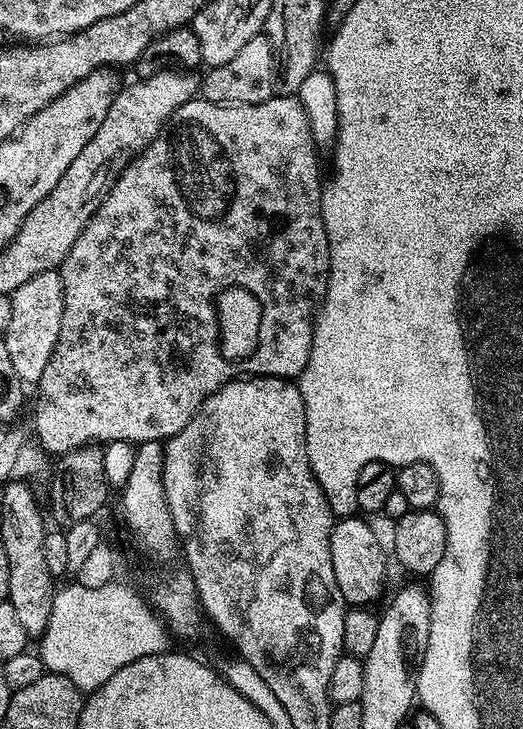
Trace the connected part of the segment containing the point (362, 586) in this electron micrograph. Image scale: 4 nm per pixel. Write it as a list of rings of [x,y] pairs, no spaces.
[[[359,515],[337,519],[330,534],[330,562],[334,562],[334,578],[338,578],[338,590],[348,606],[372,606],[384,592],[384,575],[388,564],[384,561],[386,548],[380,545],[376,532]]]

